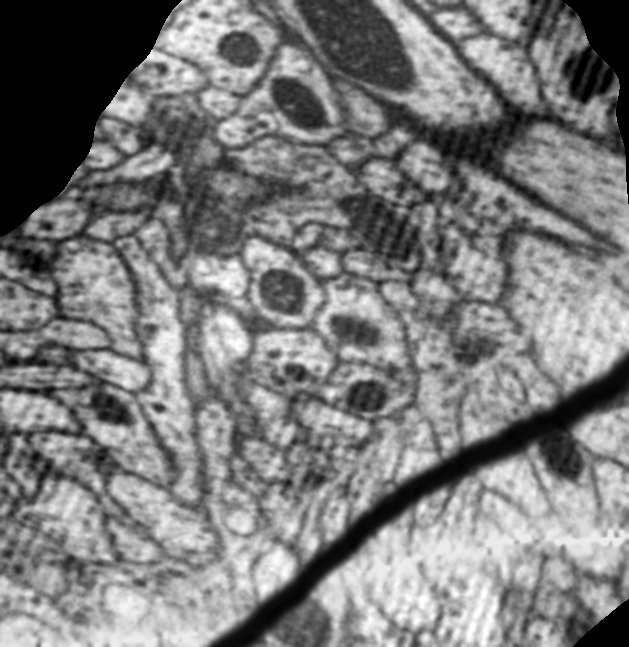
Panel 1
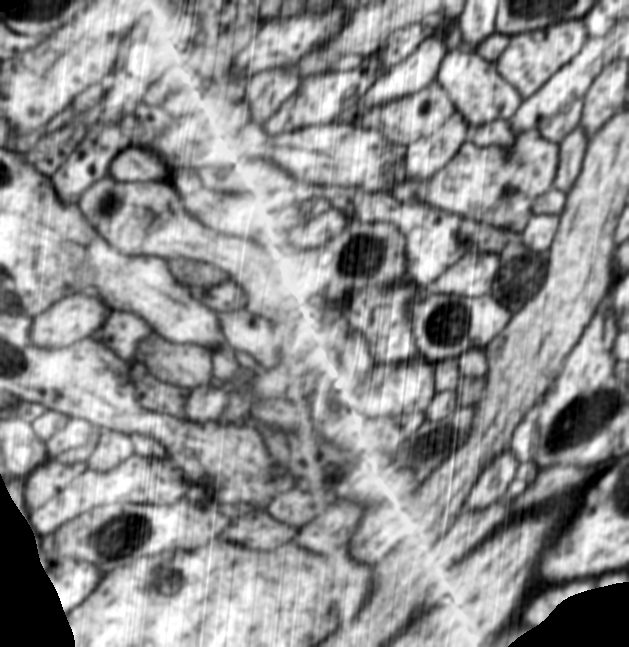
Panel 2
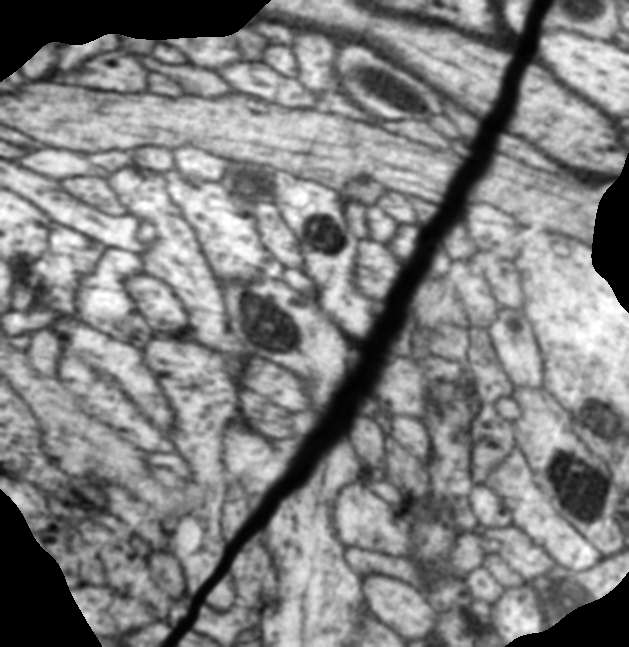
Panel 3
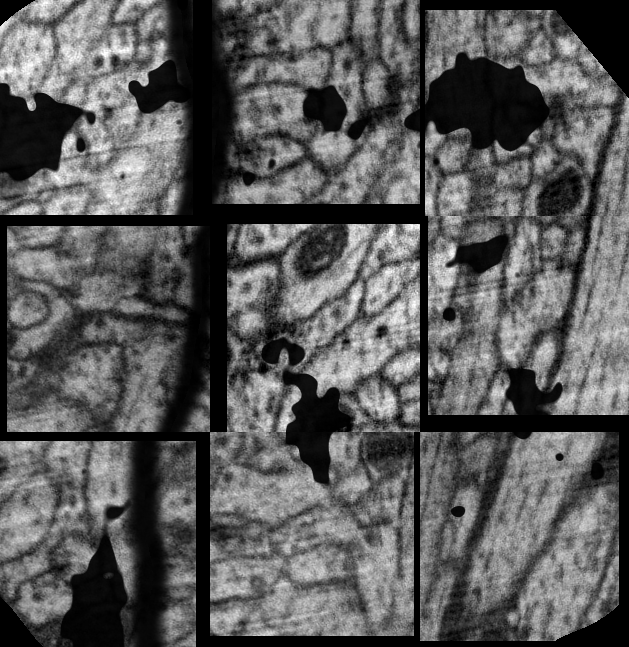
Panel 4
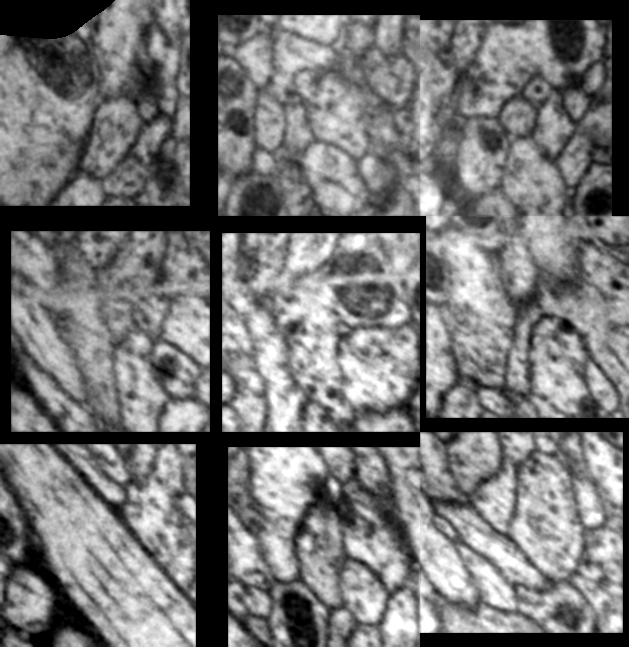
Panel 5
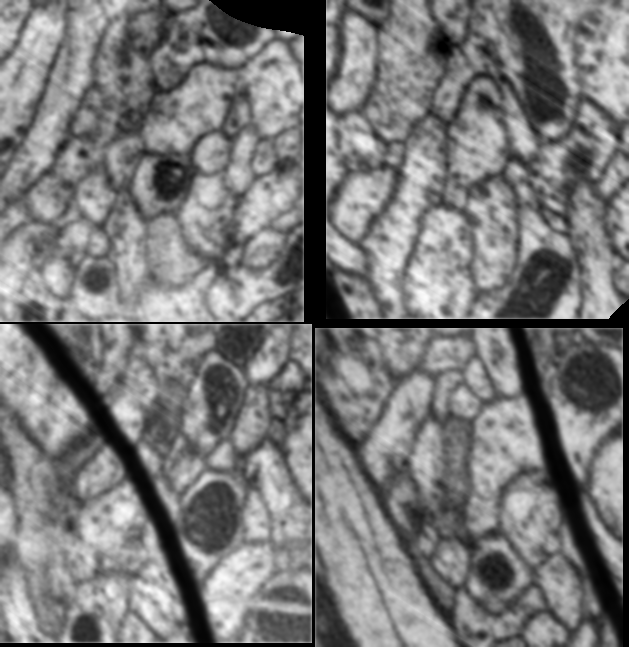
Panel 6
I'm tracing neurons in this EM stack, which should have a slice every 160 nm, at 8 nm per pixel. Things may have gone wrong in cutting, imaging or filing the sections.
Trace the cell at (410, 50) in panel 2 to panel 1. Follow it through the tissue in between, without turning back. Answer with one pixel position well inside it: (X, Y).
(77, 457)

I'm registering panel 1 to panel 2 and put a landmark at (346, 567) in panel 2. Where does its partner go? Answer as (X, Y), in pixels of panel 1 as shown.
(545, 302)

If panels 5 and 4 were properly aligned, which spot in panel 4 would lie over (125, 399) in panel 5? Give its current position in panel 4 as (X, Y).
(435, 472)

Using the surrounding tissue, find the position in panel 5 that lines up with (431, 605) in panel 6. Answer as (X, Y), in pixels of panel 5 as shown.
(245, 644)

